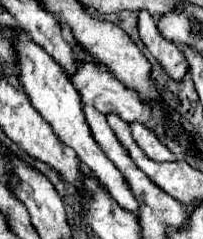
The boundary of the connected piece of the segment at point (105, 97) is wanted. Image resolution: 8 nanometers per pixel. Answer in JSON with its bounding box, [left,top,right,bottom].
[69,59,163,129]

